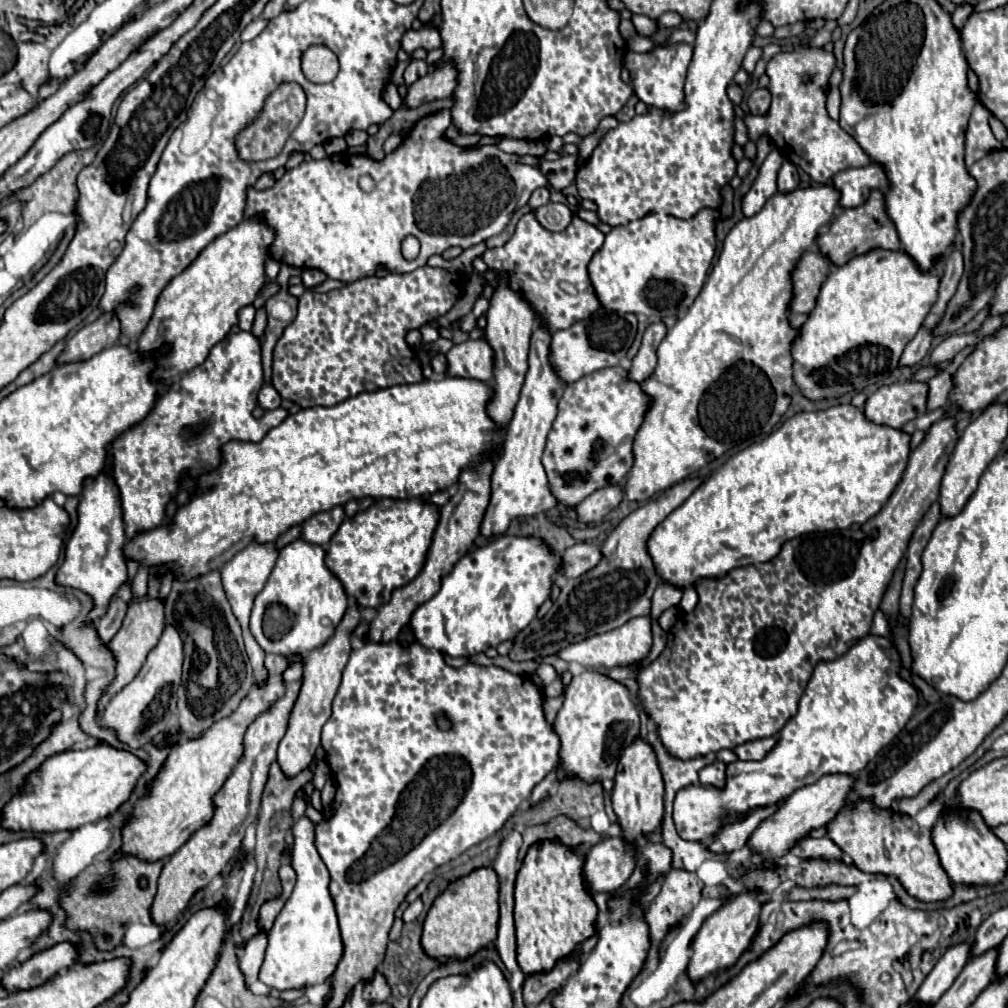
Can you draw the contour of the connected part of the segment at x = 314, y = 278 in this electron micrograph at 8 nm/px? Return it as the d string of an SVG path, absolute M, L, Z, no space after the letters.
M302 271L302 283L306 287L312 287L312 285L318 285L322 281L326 281L328 277L326 275L320 275L320 271Z

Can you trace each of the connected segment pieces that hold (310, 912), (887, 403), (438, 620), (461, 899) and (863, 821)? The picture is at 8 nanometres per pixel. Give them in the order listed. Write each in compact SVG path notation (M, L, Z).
M308 817L298 819L292 827L292 867L298 875L298 881L290 899L284 905L284 911L280 911L280 915L276 917L272 931L268 931L268 947L258 977L264 985L268 985L274 991L306 989L324 983L336 971L336 965L344 953L334 901L328 891L330 875L316 851L312 827L314 823Z
M894 383L874 391L864 405L864 417L876 425L902 427L926 411L926 383Z
M502 535L490 541L486 547L476 549L472 555L464 555L454 569L442 577L440 591L426 603L422 603L410 619L410 629L416 641L430 649L450 657L478 655L502 641L514 639L516 631L522 631L534 617L538 607L548 599L552 583L560 575L560 559L548 553L548 547L536 537L512 537Z
M476 869L454 881L436 897L430 907L422 933L422 949L432 959L464 961L484 949L498 933L498 879L492 869Z
M856 803L856 811L832 819L828 837L854 859L864 873L882 873L898 879L908 895L922 903L940 903L954 895L952 881L942 869L938 853L932 843L932 831L920 827L910 817L900 817L896 809L876 811L872 803Z

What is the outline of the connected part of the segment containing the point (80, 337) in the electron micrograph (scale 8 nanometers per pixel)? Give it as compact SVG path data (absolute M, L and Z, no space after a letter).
M102 313L98 321L82 327L72 339L66 341L62 353L58 355L58 365L72 361L88 361L102 349L114 347L120 341L120 323L114 315Z

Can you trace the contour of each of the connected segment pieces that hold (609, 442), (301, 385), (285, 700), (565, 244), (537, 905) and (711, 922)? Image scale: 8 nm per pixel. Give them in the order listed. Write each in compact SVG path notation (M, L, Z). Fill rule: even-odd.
M606 367L566 385L558 415L546 439L542 465L560 505L574 507L602 487L620 485L632 467L632 439L648 409L640 385L626 379L624 367Z
M424 265L412 273L386 273L360 279L360 283L350 283L328 293L306 291L300 297L296 319L284 329L284 335L274 347L272 385L282 399L298 403L300 407L330 407L364 391L424 381L420 361L416 359L414 349L406 343L406 333L446 315L461 295L458 285L460 273L448 273L446 269Z
M302 679L294 683L284 683L286 693L276 699L270 709L260 713L246 729L244 733L244 751L224 785L218 789L218 793L212 797L214 805L214 817L194 831L190 839L182 845L176 855L172 855L168 861L164 861L162 873L158 877L158 891L154 897L154 903L150 907L150 919L154 925L162 929L162 933L168 933L170 925L178 923L182 913L188 909L190 899L194 897L196 891L204 889L232 859L236 847L240 847L246 827L258 819L258 809L260 809L260 797L264 791L264 785L268 781L268 769L276 761L276 749L278 743L282 741L290 713L294 709L294 703L298 699L302 687Z
M530 211L518 221L516 231L506 245L486 249L482 259L490 269L508 275L508 287L518 291L532 307L536 321L546 327L548 333L554 333L586 319L600 307L588 277L588 261L602 247L602 243L604 235L578 215L574 215L572 223L564 231L552 233L546 231Z
M560 843L532 845L516 877L514 889L514 923L518 965L524 975L546 973L554 965L570 955L582 941L594 935L594 923L598 919L596 903L592 895L584 891L584 879L580 875L580 859L574 851Z
M744 893L744 895L736 895L734 899L724 903L716 913L712 913L692 939L692 957L686 969L688 977L694 983L698 983L720 969L730 969L738 961L738 957L746 951L746 947L752 943L752 937L758 931L760 911L762 905L756 901L754 893Z

